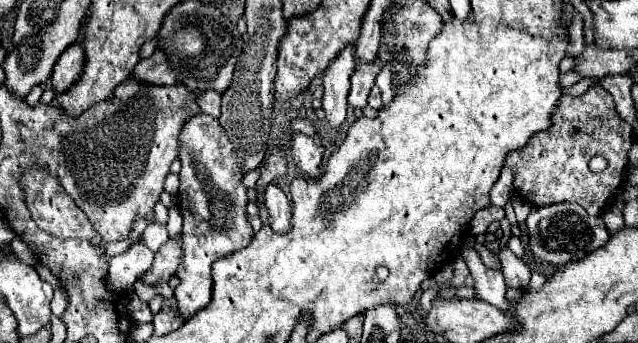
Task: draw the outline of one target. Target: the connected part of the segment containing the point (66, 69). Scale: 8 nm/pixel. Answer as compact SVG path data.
M81 42L71 44L57 60L53 74L51 74L51 86L57 94L69 90L69 86L79 78L81 70L85 64L85 54L83 54L83 46Z

